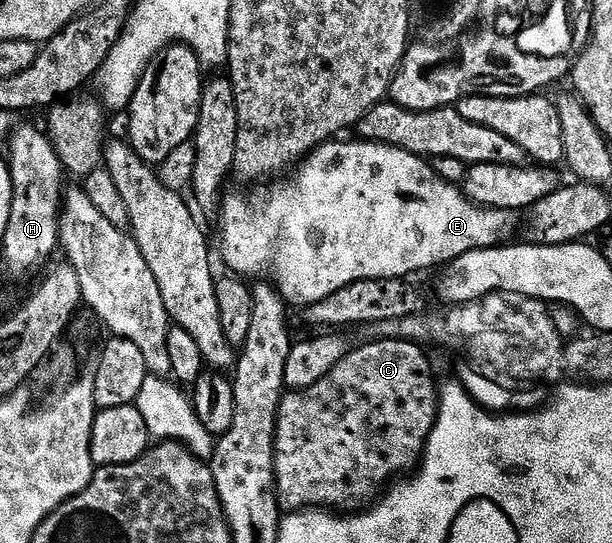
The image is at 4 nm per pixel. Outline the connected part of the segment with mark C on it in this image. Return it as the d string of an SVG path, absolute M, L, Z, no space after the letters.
M387 340L372 341L369 345L364 345L361 349L354 350L353 353L352 350L345 352L344 358L325 377L318 379L318 383L314 383L308 389L285 392L281 396L280 410L276 413L276 457L274 464L276 475L274 488L281 510L303 511L309 507L323 507L328 511L348 511L351 510L348 509L351 505L360 505L356 507L367 506L381 492L380 484L383 481L389 480L388 482L391 482L401 475L407 474L423 458L424 444L428 442L428 436L436 422L438 381L432 378L432 365L428 362L427 355L424 354L427 352L417 345L415 341Z

